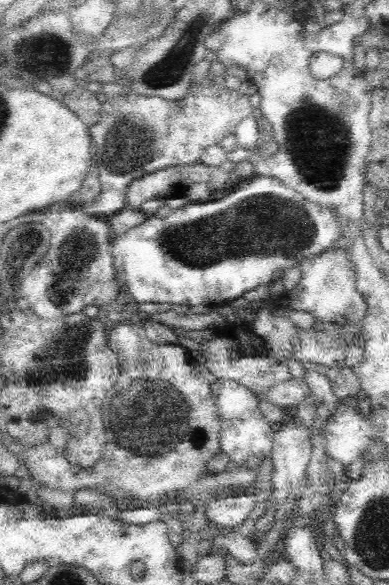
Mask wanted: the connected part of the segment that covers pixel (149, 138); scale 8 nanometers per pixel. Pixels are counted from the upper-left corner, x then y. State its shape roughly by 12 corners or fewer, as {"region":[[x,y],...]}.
{"region":[[212,77],[182,100],[124,94],[89,128],[108,219],[156,170],[196,164],[252,114]]}

